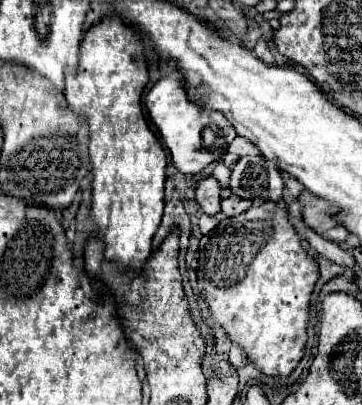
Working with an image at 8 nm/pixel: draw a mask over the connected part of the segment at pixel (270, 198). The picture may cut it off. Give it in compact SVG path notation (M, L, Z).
M241 156L231 170L229 188L235 196L247 198L255 204L259 204L259 202L281 202L283 180L281 180L279 168L275 164L269 164L263 156Z

